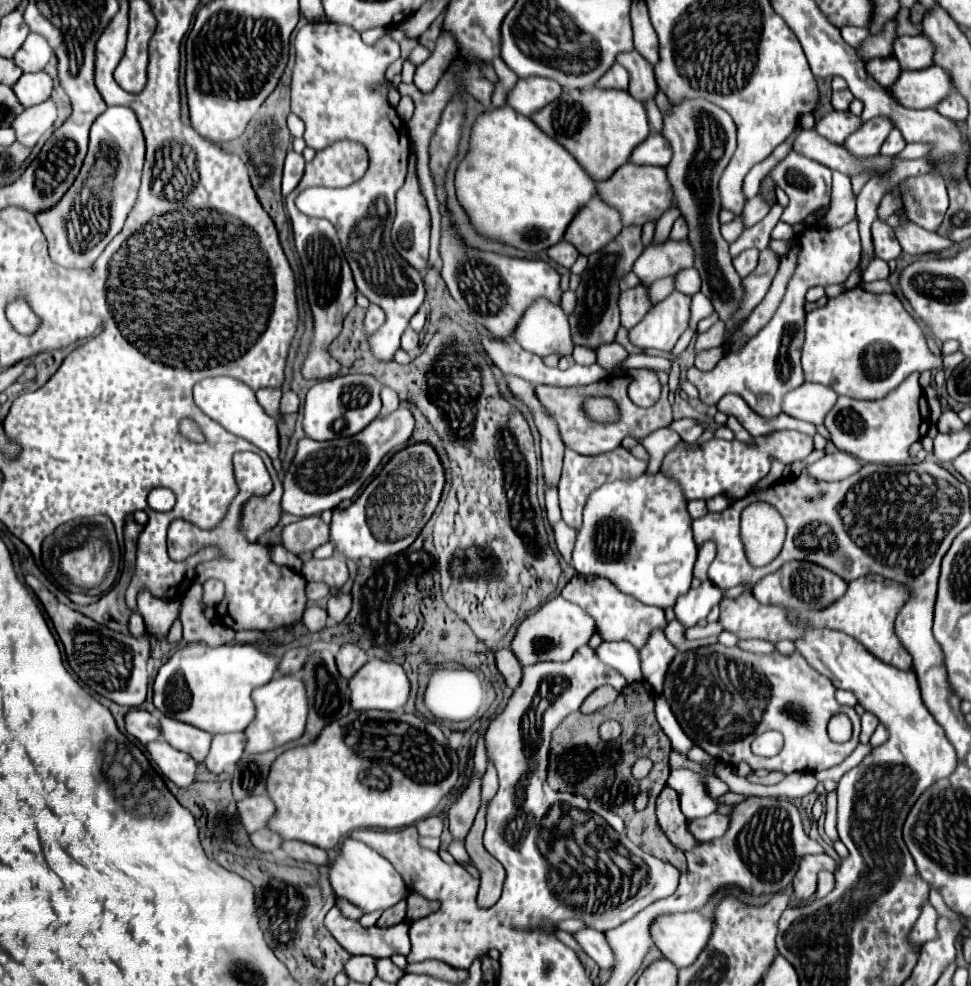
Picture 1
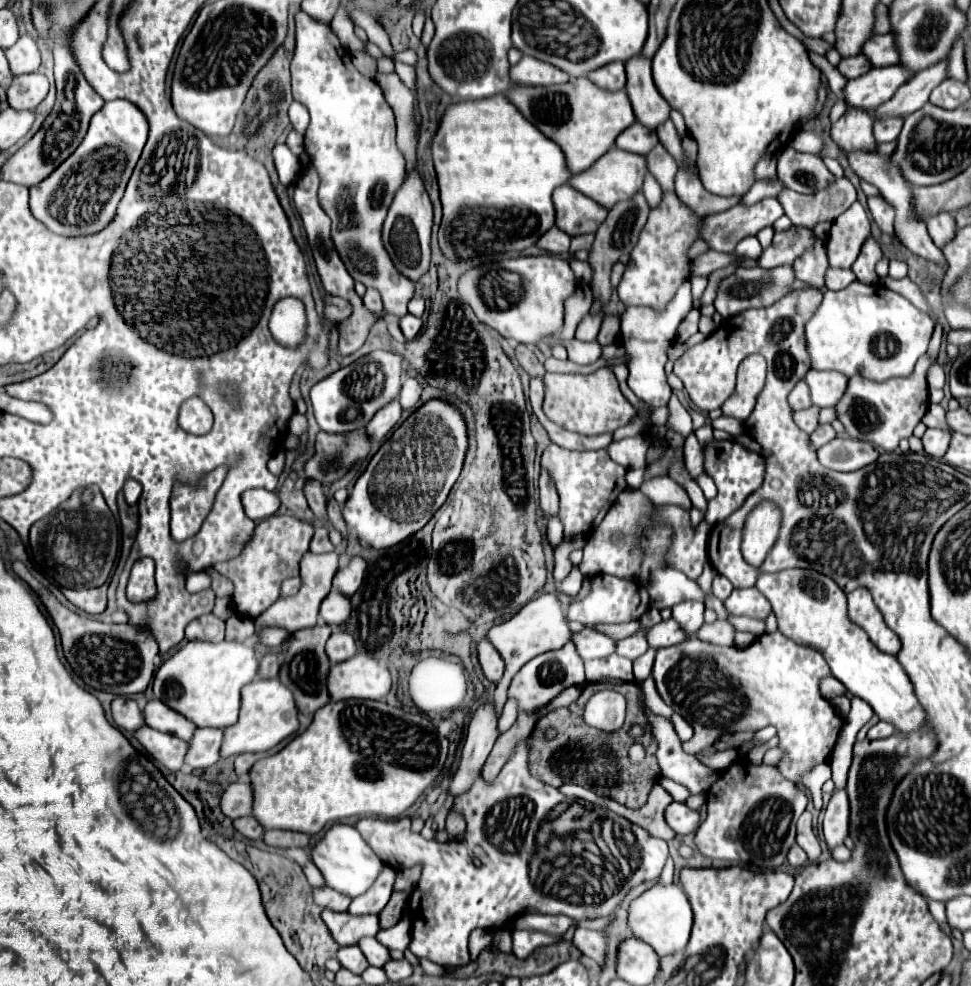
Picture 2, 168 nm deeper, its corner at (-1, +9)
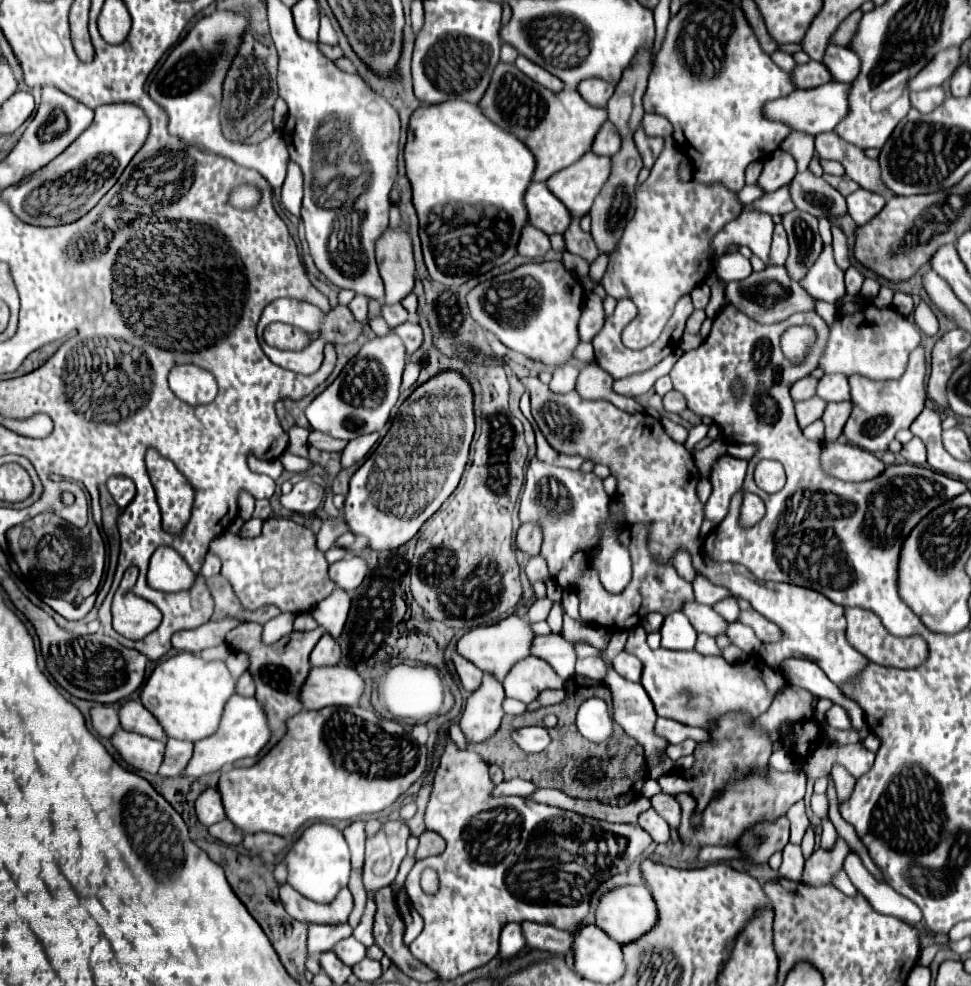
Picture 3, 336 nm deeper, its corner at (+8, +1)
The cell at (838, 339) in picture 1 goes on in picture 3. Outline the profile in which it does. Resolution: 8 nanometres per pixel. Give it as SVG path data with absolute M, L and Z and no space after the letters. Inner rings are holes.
M866 304L860 312L852 316L840 316L834 326L830 326L830 340L824 356L820 358L820 368L826 374L860 374L872 380L900 378L908 354L920 344L920 330L906 316L892 308L876 308Z

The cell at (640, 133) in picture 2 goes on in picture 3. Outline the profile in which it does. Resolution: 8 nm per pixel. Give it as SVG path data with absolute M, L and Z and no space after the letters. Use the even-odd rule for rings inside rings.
M606 120L592 142L592 152L600 156L612 156L616 154L616 150L620 150L620 136L616 132L616 126L612 126L612 122Z

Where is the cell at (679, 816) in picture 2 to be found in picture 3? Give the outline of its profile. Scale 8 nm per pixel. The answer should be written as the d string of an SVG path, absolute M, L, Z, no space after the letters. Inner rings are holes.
M652 808L646 810L644 814L640 814L638 824L640 824L640 828L644 828L652 836L654 842L668 842L670 840L670 826Z

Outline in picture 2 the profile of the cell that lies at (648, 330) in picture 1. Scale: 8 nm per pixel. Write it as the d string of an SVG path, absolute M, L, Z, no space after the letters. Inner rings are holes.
M685 280L679 286L673 300L663 310L631 306L621 316L621 344L625 346L627 354L631 356L629 362L627 362L627 368L629 368L627 384L635 392L635 396L639 396L643 402L653 404L655 408L665 406L669 402L671 388L669 388L669 384L665 380L663 366L667 362L667 348L675 340L675 334L677 334L677 328L679 328L681 320L691 312L691 302L693 302L691 282Z

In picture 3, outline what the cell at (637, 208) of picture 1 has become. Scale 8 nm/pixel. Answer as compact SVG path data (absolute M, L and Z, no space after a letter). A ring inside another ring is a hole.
M586 152L572 166L558 170L548 178L550 192L568 208L572 216L584 216L590 212L592 202L610 174L610 158Z

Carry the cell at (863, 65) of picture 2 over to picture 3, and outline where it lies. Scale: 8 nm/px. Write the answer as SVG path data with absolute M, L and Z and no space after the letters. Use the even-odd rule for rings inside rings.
M812 60L804 66L796 66L790 72L790 78L792 78L792 84L796 88L816 88L816 86L832 80L826 66L820 62L812 62Z

